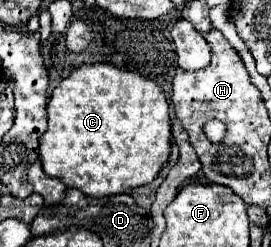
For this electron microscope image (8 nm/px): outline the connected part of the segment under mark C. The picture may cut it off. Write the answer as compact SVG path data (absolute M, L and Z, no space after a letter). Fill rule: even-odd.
M81 64L57 84L47 104L49 128L39 138L39 158L51 178L59 178L67 188L79 188L91 198L131 192L155 180L171 152L171 118L163 90L137 72L127 72L111 64Z

